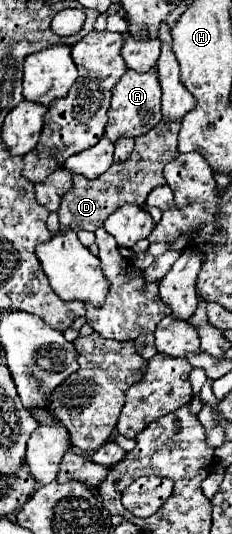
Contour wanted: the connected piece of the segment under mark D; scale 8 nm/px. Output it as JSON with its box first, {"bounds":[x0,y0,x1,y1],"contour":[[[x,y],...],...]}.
{"bounds":[58,120,180,232],"contour":[[[176,120],[174,124],[166,124],[166,122],[158,122],[150,132],[136,136],[134,142],[134,150],[130,154],[128,160],[124,162],[114,162],[102,176],[94,178],[94,180],[86,180],[86,176],[78,176],[76,172],[72,174],[72,192],[66,192],[66,196],[62,196],[62,204],[58,210],[60,216],[60,228],[72,228],[72,230],[90,230],[96,232],[104,220],[118,210],[124,204],[144,204],[146,196],[158,188],[164,186],[164,166],[174,160],[178,156],[178,148],[176,148],[176,136],[180,130],[180,120]]]}

